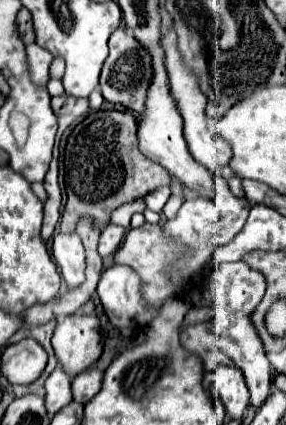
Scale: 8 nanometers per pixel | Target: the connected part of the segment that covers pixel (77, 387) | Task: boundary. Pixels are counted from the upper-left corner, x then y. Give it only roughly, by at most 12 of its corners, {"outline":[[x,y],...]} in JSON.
{"outline":[[90,367],[72,379],[72,395],[88,403],[102,387],[102,371]]}

